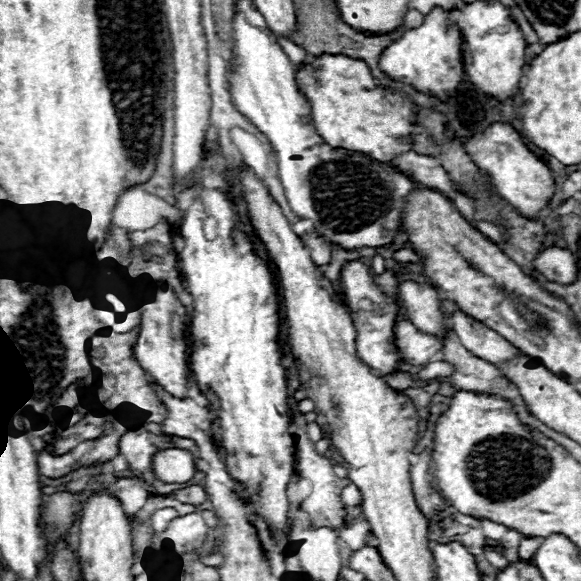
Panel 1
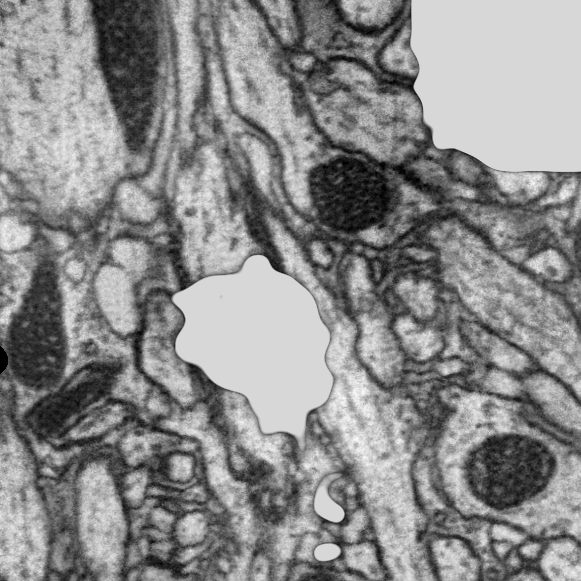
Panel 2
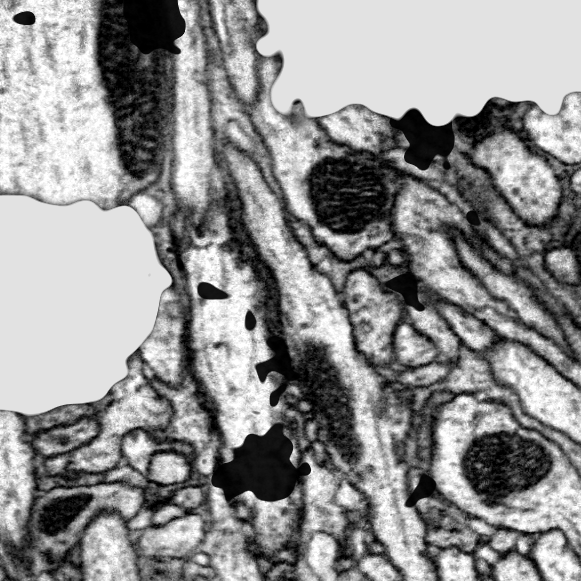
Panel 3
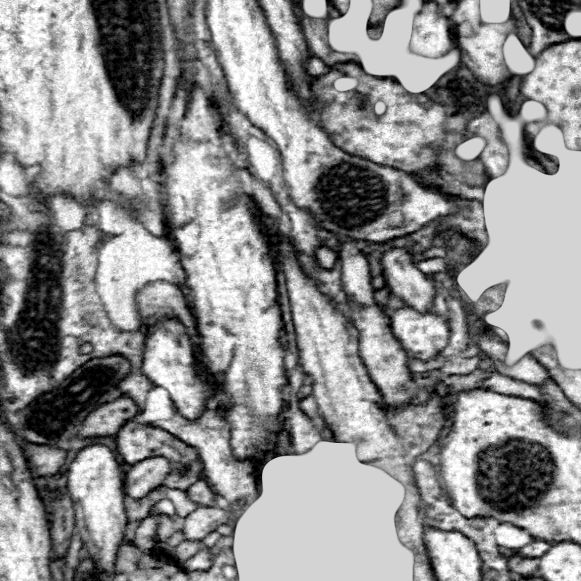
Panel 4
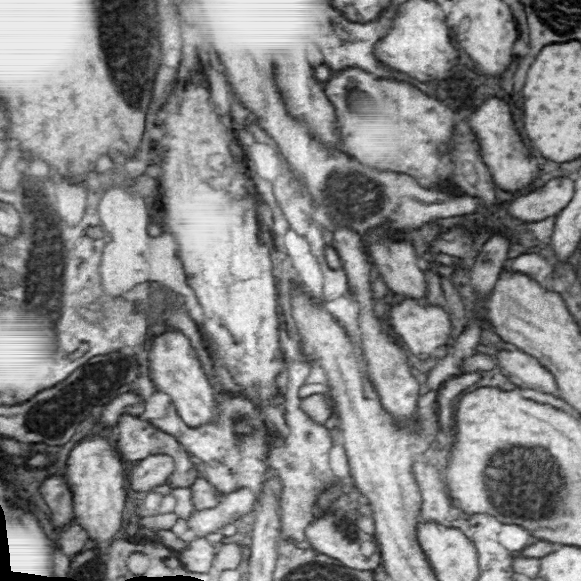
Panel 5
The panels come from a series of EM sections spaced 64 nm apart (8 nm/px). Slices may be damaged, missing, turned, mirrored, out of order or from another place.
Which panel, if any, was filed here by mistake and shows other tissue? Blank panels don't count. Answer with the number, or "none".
none

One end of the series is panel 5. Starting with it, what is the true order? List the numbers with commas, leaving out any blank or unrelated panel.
5, 4, 2, 1, 3

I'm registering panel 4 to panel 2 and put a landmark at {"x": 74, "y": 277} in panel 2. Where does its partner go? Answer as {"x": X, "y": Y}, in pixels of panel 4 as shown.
{"x": 74, "y": 277}

